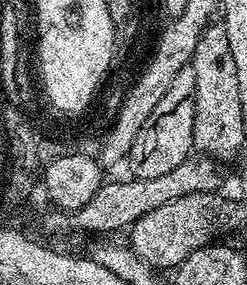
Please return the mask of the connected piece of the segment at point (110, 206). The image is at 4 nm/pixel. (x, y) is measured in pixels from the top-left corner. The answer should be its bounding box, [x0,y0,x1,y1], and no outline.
[46,154,222,232]

